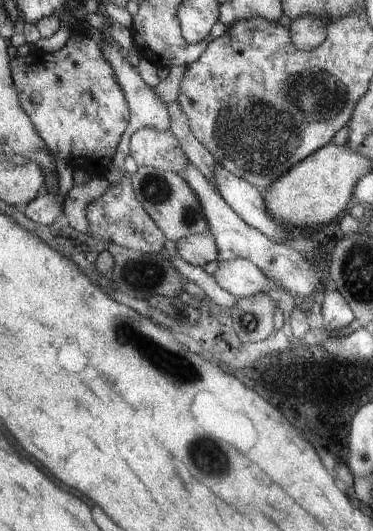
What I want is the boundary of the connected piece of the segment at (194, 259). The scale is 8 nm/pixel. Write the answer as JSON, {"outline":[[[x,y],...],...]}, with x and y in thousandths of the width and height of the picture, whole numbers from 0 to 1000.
{"outline":[[[536,439],[483,448],[472,456],[477,478],[515,501],[547,501],[584,486],[579,450],[560,439]]]}

